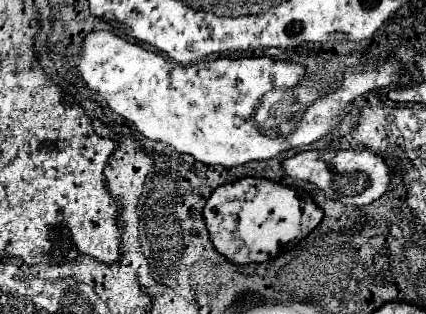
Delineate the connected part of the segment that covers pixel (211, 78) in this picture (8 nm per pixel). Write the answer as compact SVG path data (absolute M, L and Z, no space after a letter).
M111 32L93 34L95 36L85 36L83 58L79 62L79 72L87 86L97 92L115 114L133 122L143 136L165 142L181 154L201 156L201 162L205 164L239 166L251 160L269 160L289 148L303 148L329 134L339 124L343 108L363 92L389 86L391 82L409 82L409 78L401 74L399 60L393 56L385 62L347 68L341 86L331 90L325 98L313 102L303 112L303 118L291 136L269 138L257 130L251 120L251 112L265 92L275 88L293 88L305 74L303 66L265 56L217 58L189 66L171 66L171 60L161 54L135 46Z

